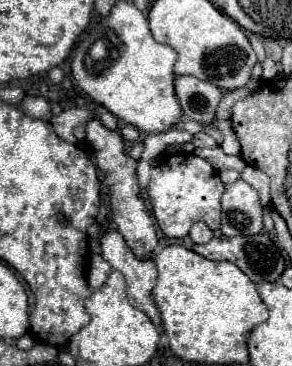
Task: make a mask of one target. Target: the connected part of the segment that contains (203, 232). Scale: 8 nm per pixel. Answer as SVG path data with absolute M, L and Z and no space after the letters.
M197 221L195 225L191 225L189 237L193 243L207 243L213 237L213 231L207 225L203 225L203 221Z

